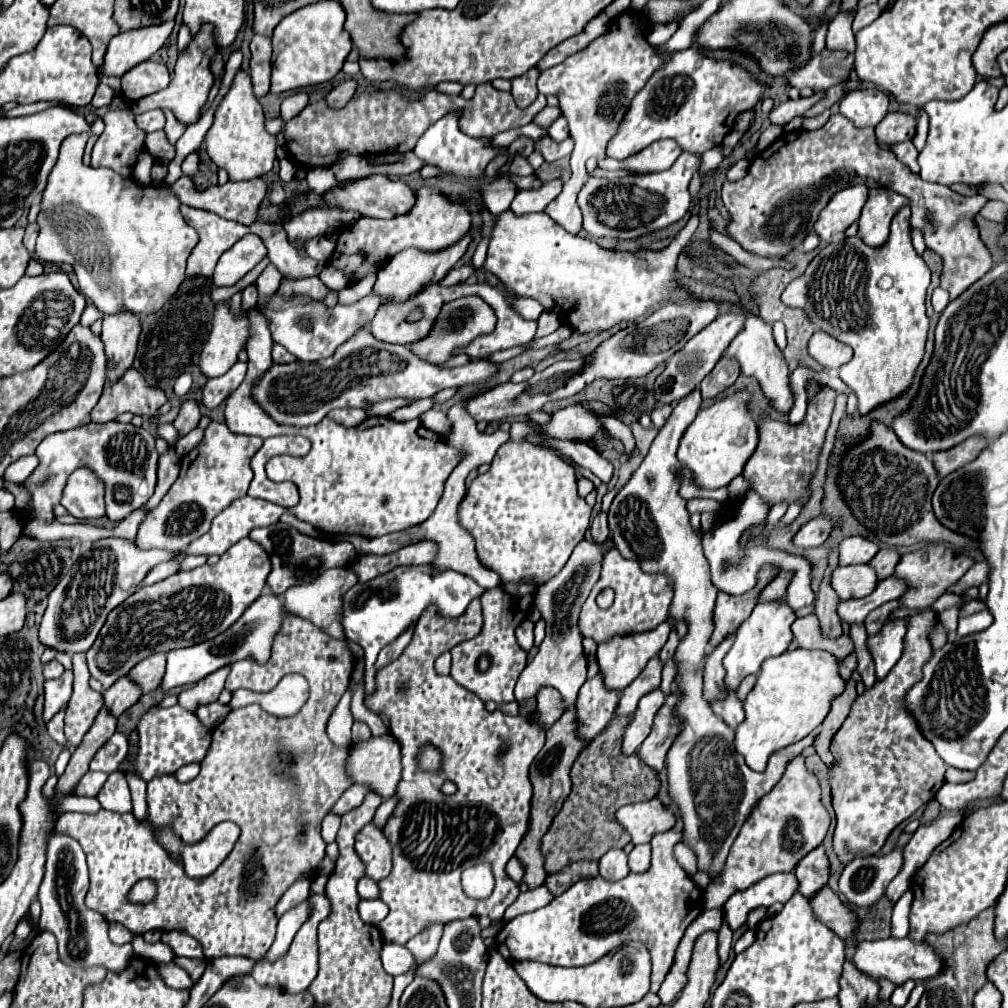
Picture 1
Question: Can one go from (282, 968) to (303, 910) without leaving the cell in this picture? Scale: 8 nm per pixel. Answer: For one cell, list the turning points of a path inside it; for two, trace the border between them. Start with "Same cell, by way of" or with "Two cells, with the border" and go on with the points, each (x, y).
Two cells, with the border (264, 961), (273, 962), (285, 955), (290, 949), (297, 931), (312, 915), (311, 898)

